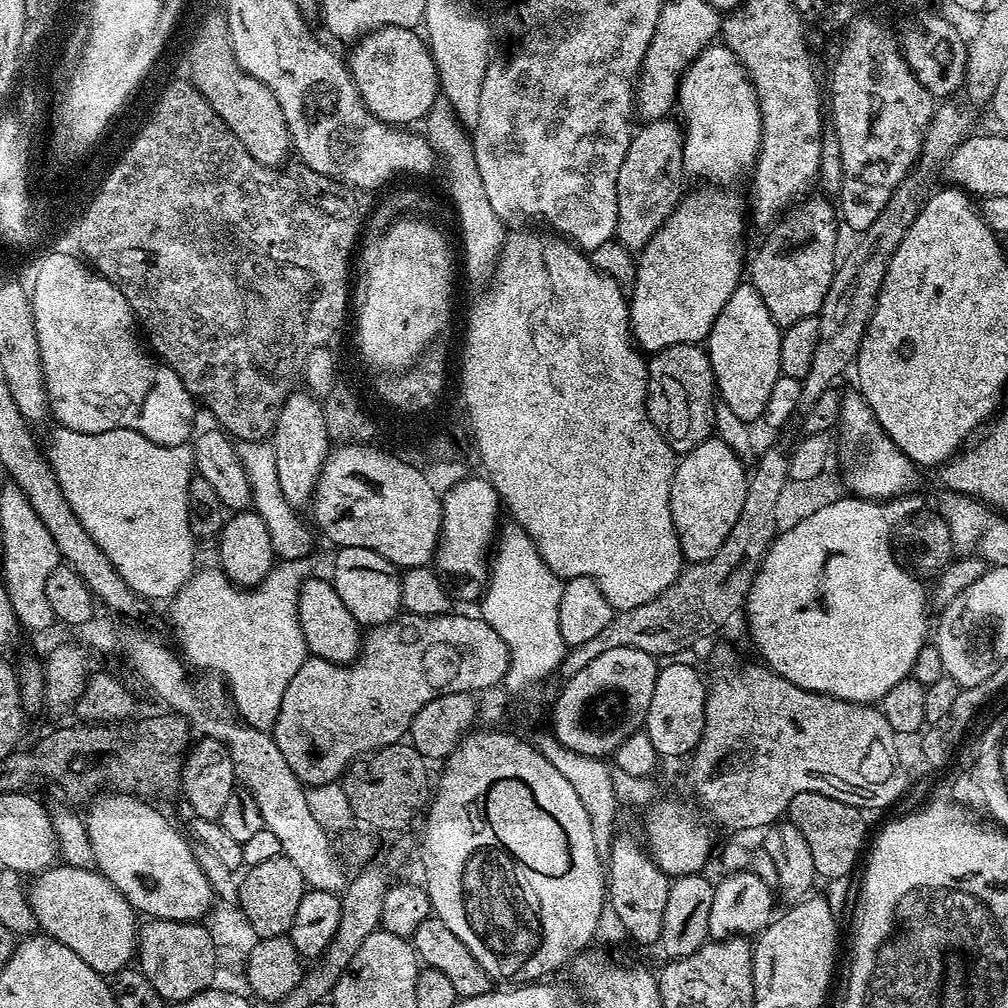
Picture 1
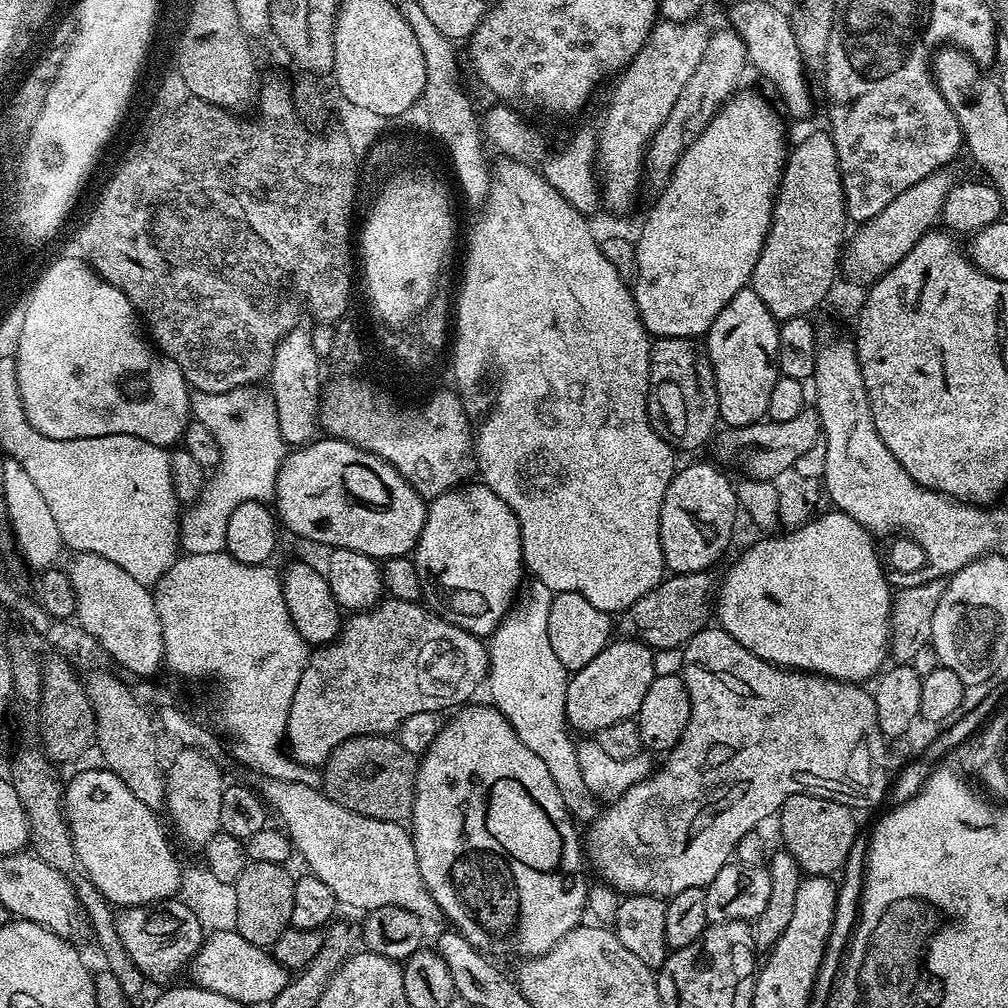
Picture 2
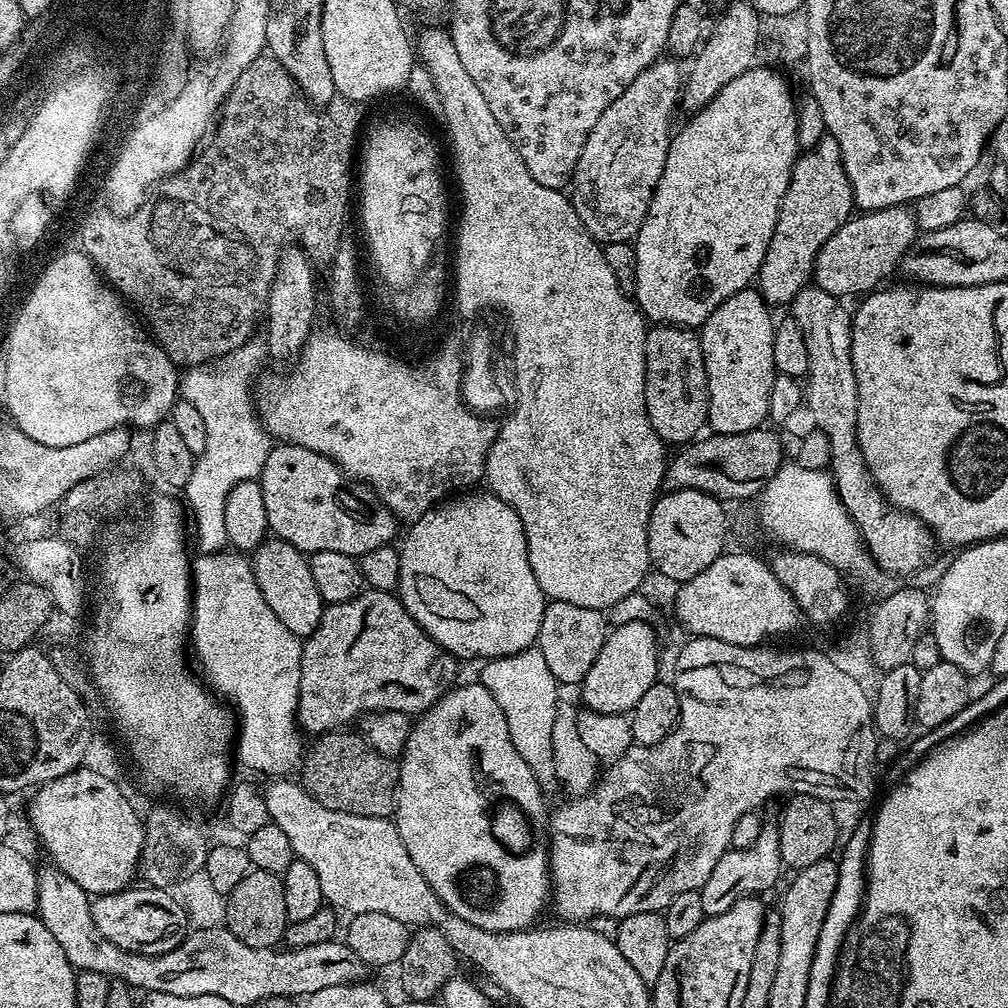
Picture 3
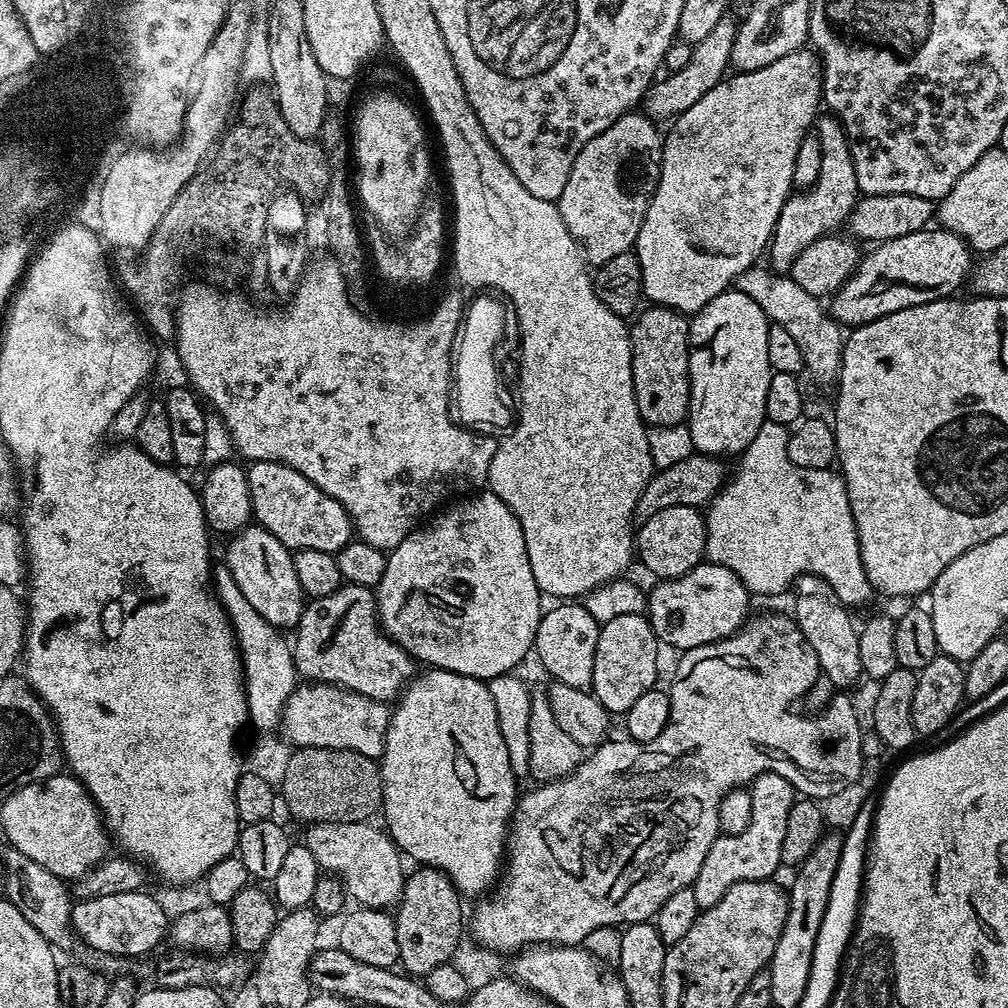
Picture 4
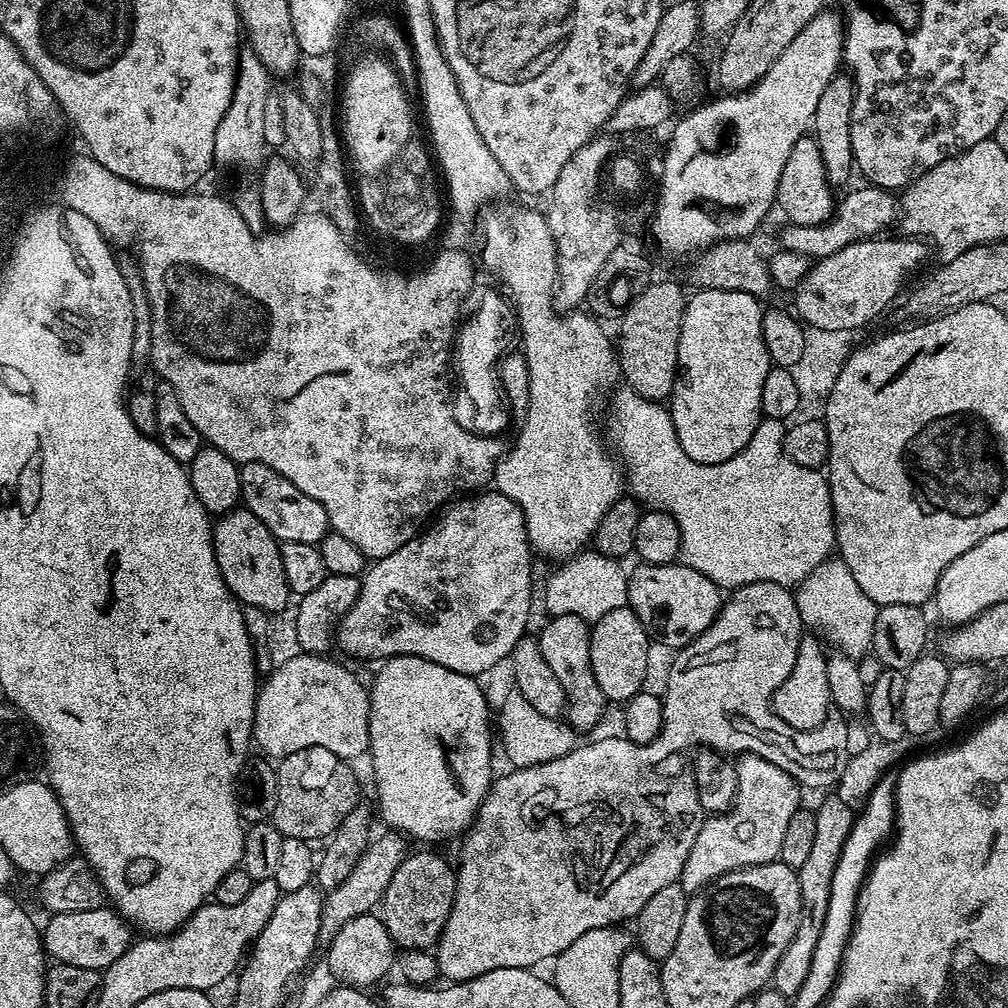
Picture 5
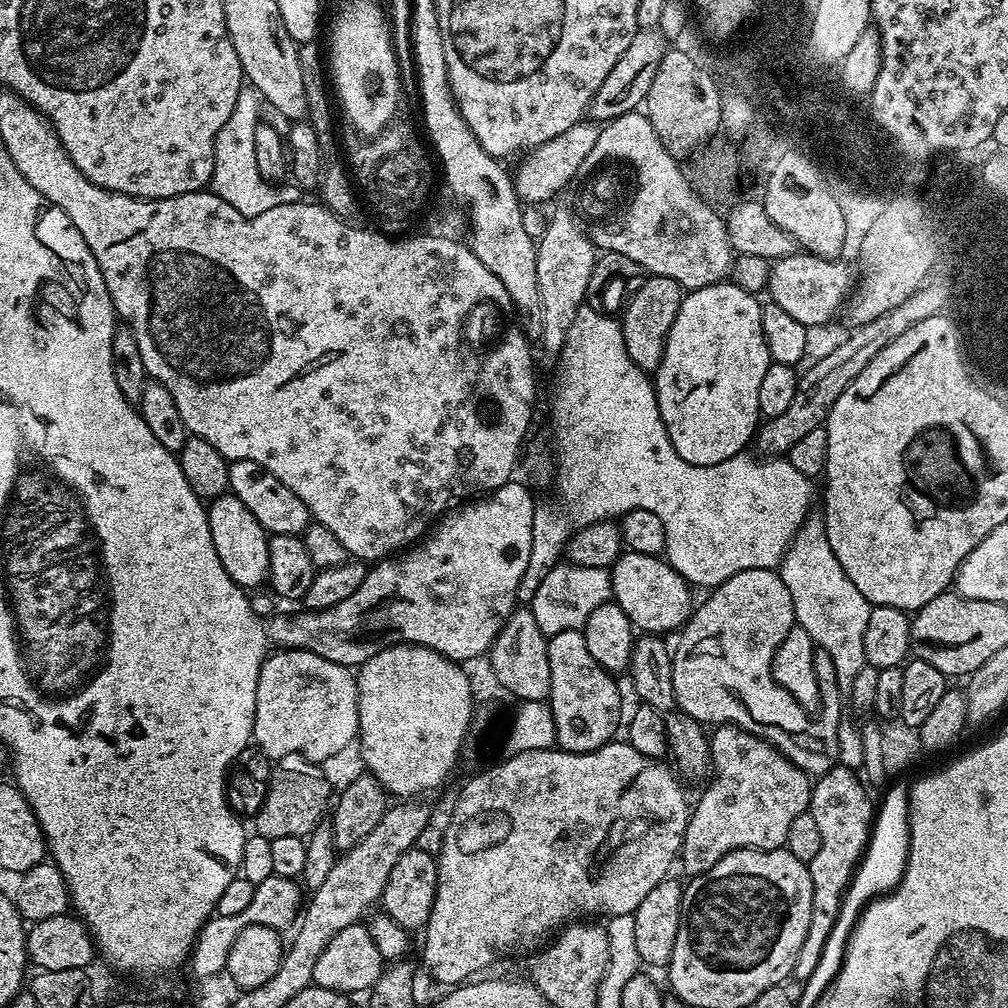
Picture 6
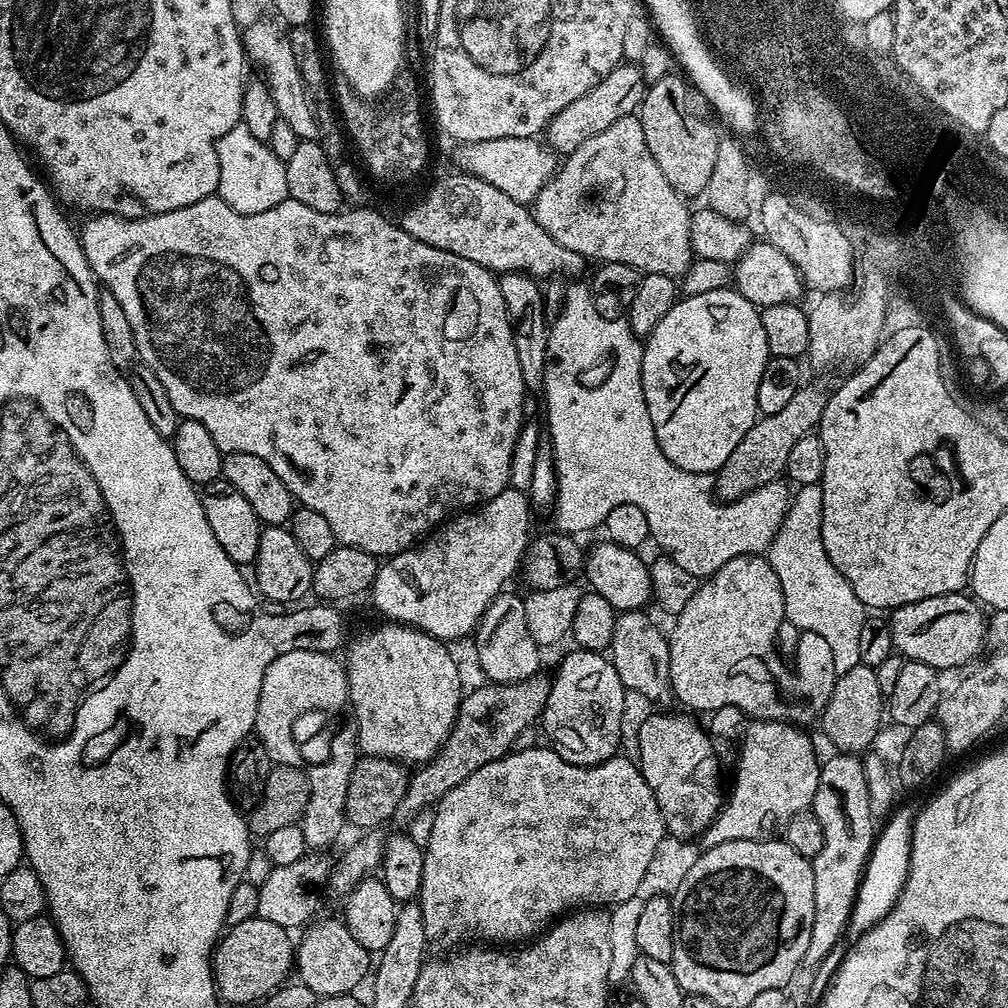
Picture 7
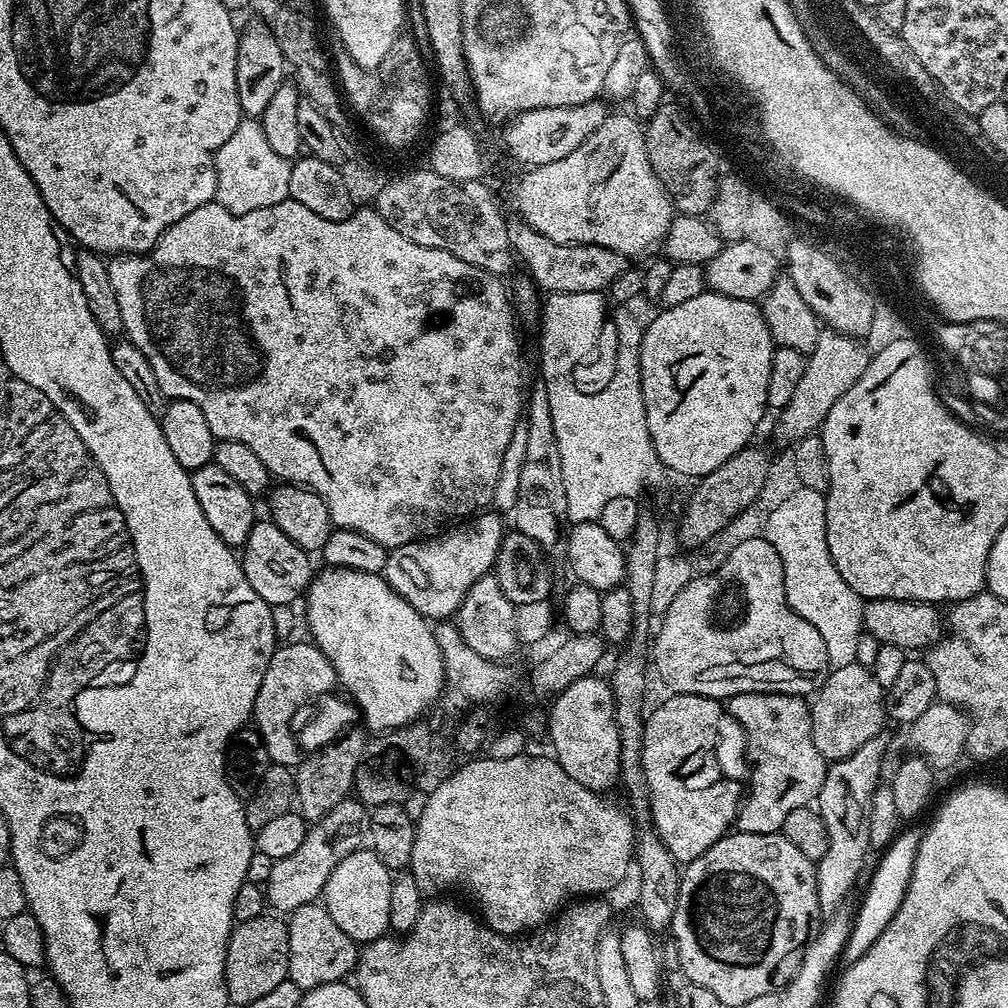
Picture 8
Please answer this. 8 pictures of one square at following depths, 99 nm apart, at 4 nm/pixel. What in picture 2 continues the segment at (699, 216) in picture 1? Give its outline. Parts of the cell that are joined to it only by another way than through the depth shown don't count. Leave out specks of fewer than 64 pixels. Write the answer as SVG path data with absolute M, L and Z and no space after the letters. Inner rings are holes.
M737 91L733 95L732 99L708 123L706 130L702 130L702 134L688 147L686 154L682 154L678 166L674 166L672 177L663 188L659 189L657 196L660 197L653 202L652 209L649 210L648 217L645 218L644 225L640 228L640 237L635 237L638 270L636 271L634 295L644 329L653 337L703 337L707 333L708 327L714 322L714 318L718 318L722 306L726 306L726 302L730 302L730 298L734 298L734 294L738 294L751 285L754 262L758 262L758 254L762 254L762 246L766 242L768 228L772 225L772 207L776 205L776 193L780 190L780 179L784 173L786 147L784 148L784 124L780 121L781 113L779 111L776 113L762 97L744 91Z

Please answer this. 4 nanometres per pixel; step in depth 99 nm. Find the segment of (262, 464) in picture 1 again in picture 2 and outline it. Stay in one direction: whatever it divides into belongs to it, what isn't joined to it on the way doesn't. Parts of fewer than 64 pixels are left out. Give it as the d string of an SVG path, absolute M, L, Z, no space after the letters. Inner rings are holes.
M244 390L236 394L214 396L193 391L189 397L189 409L193 419L202 422L206 430L213 434L218 443L219 462L212 474L214 476L207 479L199 499L189 505L180 517L180 546L186 554L214 554L226 550L227 523L242 502L269 503L275 497L277 472L288 453L288 445L278 429L277 407L274 406L273 396L264 392Z

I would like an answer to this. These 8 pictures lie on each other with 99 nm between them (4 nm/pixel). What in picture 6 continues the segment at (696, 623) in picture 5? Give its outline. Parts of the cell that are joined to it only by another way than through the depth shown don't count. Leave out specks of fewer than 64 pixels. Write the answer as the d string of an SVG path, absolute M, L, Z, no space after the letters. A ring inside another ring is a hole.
M621 551L610 569L612 600L630 618L633 629L644 634L675 633L683 629L694 611L693 589L673 570L667 559L637 552Z

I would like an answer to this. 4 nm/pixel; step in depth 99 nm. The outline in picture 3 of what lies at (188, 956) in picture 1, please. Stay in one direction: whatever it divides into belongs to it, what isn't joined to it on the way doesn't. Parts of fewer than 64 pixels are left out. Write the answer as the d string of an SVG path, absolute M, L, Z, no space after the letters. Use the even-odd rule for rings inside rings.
M129 886L120 892L111 892L105 896L98 896L92 900L92 917L94 926L114 942L114 946L122 946L122 950L130 950L134 954L166 954L174 950L174 946L182 943L185 936L188 935L190 927L187 915L177 902L170 896L167 890L162 888L153 888L151 886Z

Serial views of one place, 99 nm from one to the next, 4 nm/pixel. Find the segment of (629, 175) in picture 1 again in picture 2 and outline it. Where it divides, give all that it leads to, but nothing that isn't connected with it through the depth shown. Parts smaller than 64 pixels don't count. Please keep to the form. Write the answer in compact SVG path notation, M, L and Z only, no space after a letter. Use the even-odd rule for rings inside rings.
M724 26L721 32L713 31L709 35L702 62L698 62L694 74L690 74L686 86L682 86L682 94L678 94L666 122L662 122L645 150L642 176L647 183L649 180L653 184L653 189L659 190L667 184L682 154L686 154L688 147L702 134L702 130L706 130L708 123L741 87L740 79L744 76L744 68L748 67L744 40L731 27Z

